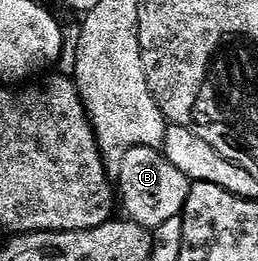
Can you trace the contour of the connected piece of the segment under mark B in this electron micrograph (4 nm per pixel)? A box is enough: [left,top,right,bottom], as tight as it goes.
[117,147,192,231]

